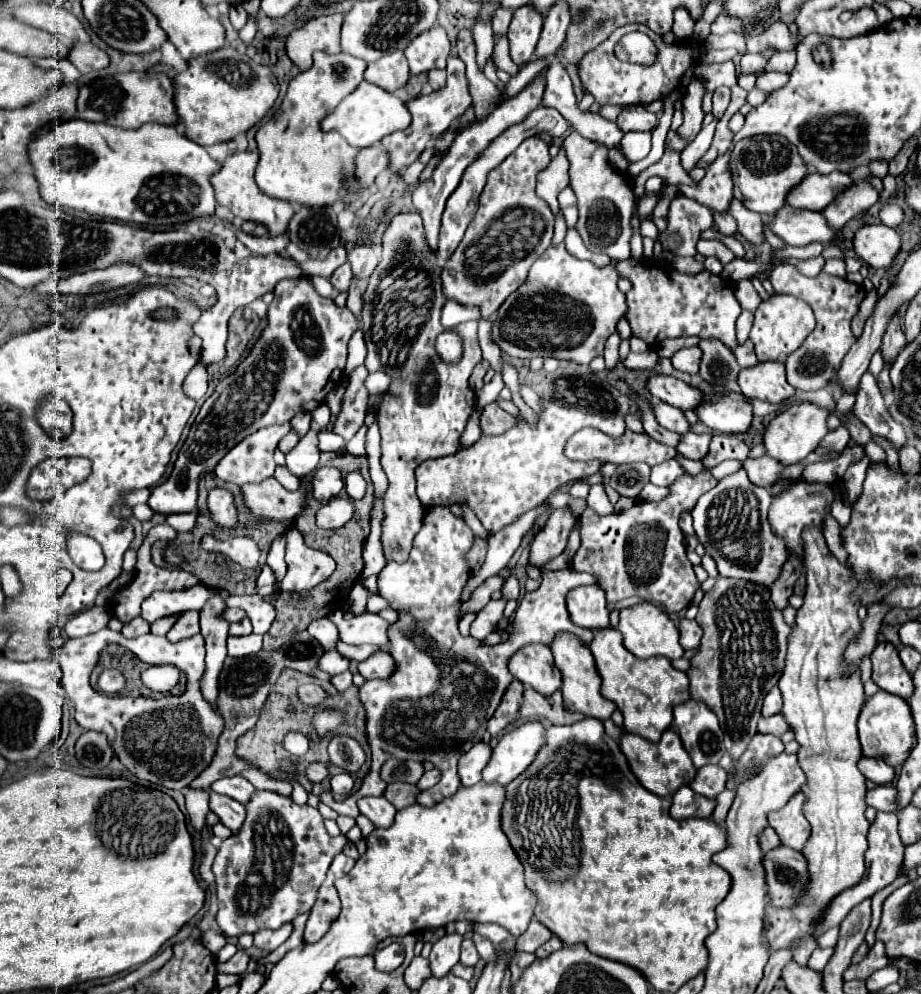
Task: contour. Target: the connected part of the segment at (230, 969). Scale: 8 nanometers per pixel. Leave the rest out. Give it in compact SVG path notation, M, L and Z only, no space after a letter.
M238 949L238 953L230 961L218 965L218 971L220 973L236 973L236 975L242 975L242 973L246 973L248 961L250 961L248 953L244 949Z

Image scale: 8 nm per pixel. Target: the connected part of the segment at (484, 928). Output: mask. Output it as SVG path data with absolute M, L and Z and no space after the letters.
M478 923L478 925L474 925L474 931L480 933L482 937L488 937L494 945L502 943L502 941L510 935L506 929L498 927L498 925L488 925L488 923Z

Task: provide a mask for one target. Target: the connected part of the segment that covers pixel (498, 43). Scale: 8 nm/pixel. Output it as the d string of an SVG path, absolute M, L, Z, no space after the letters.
M500 37L500 39L494 41L494 59L496 59L496 65L498 65L502 71L506 71L506 73L510 73L510 75L518 73L518 67L516 67L514 63L510 63L506 37Z

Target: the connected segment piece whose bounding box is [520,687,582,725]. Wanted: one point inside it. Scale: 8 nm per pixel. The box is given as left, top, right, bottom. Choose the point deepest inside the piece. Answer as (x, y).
(533, 705)

